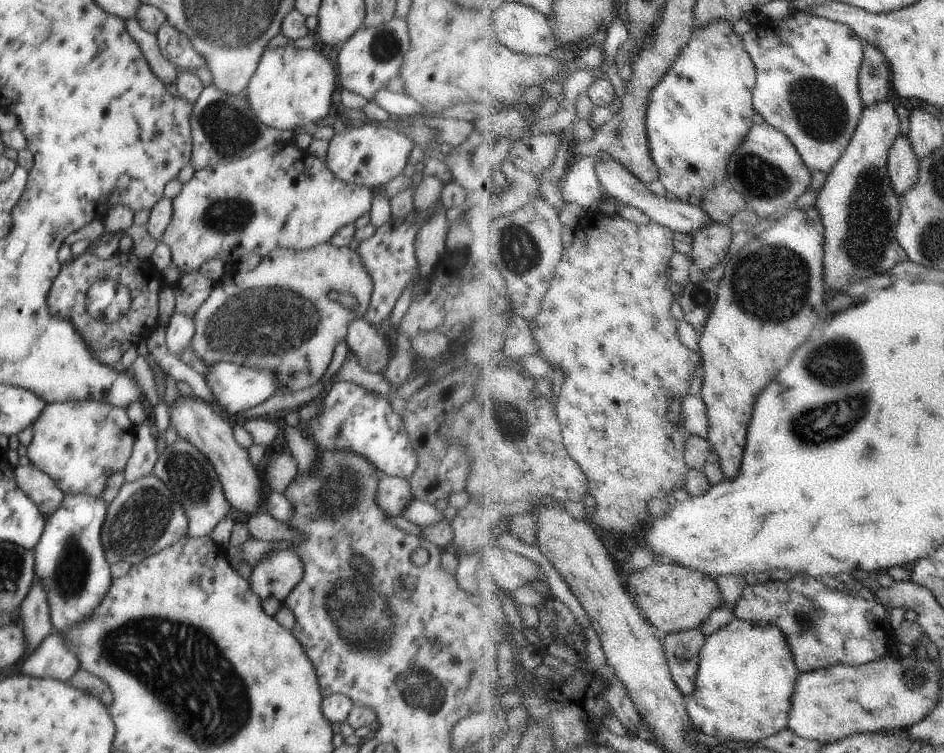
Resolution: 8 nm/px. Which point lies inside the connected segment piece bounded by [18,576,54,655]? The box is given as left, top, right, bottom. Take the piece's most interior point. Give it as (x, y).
(34, 614)

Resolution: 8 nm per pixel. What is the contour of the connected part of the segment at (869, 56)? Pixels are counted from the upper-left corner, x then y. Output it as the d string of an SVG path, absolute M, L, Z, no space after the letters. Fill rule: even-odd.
M865 41L865 63L861 68L862 98L866 109L888 100L893 87L893 65L884 48Z

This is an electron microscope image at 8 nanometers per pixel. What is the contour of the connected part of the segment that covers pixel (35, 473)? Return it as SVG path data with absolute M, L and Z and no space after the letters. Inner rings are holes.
M29 463L26 466L18 464L15 467L15 475L18 488L37 504L44 518L50 518L50 514L60 508L62 494L48 474Z

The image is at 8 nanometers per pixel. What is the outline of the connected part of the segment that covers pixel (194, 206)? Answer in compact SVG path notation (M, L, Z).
M294 141L274 143L246 158L218 162L214 166L206 166L204 170L194 171L192 180L183 184L180 194L173 198L172 218L160 241L170 248L172 266L177 267L183 277L200 272L206 260L225 261L232 252L238 252L240 244L246 254L256 253L260 246L268 252L280 247L308 250L320 246L338 230L368 214L372 198L371 189L340 180L328 168L325 160L308 153L307 149L298 148Z

